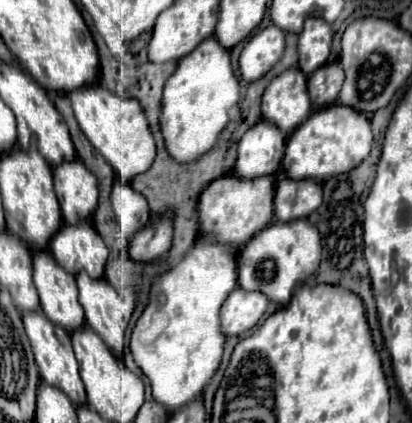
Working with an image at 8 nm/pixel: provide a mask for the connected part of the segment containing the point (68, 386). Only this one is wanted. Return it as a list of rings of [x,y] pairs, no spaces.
[[[42,311],[22,313],[22,319],[24,319],[26,335],[28,335],[30,343],[32,343],[36,365],[40,367],[42,381],[46,381],[48,385],[60,387],[70,397],[70,401],[74,405],[86,403],[86,391],[82,387],[82,379],[78,375],[78,361],[74,359],[74,351],[70,347],[68,331],[62,331],[62,327],[58,327],[56,323],[50,323],[50,319],[46,319],[46,315],[42,315]]]

